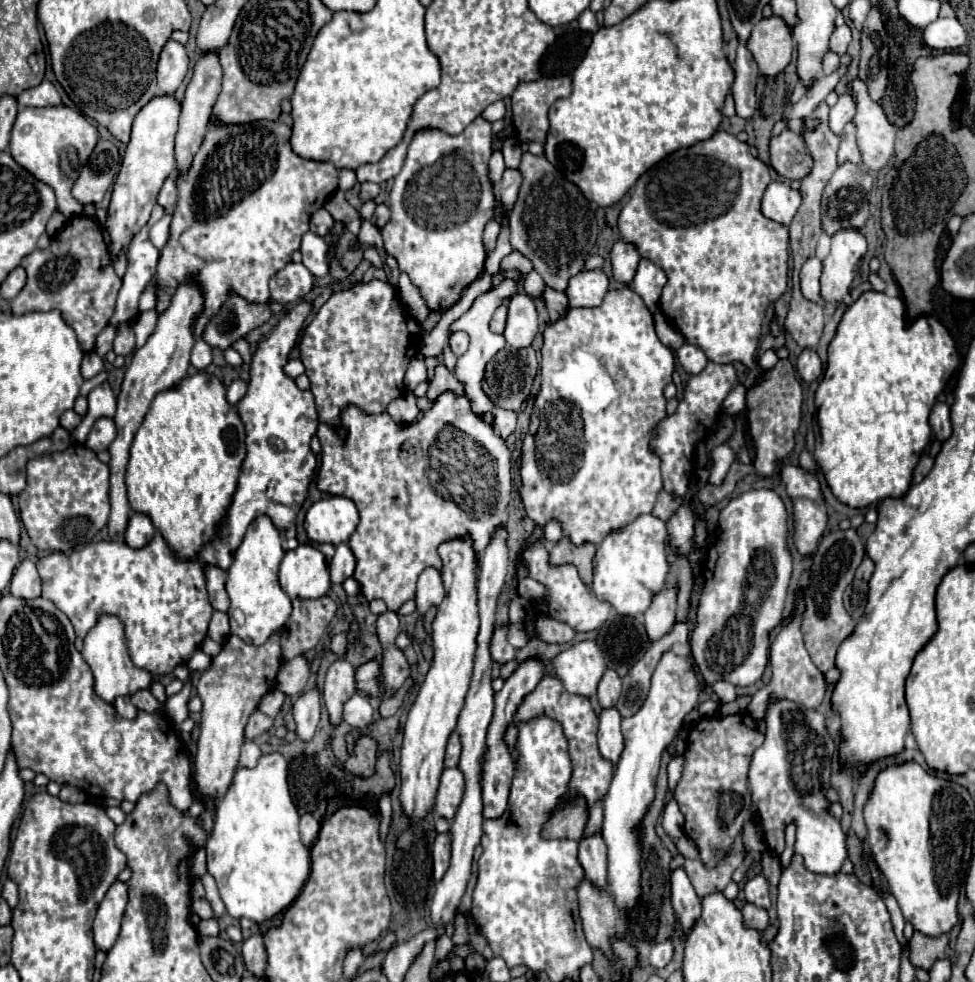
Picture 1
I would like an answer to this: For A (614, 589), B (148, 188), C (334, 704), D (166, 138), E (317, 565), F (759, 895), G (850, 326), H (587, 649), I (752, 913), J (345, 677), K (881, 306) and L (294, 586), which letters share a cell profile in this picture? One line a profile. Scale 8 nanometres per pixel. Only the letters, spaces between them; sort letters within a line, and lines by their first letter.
A
B D
C J
E L
F
G K
H
I

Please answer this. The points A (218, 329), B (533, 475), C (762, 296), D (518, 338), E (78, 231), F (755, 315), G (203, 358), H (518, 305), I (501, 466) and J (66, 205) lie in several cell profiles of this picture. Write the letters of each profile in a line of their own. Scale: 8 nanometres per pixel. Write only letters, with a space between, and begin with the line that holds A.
A
B
C F
D H
E
G
I
J

